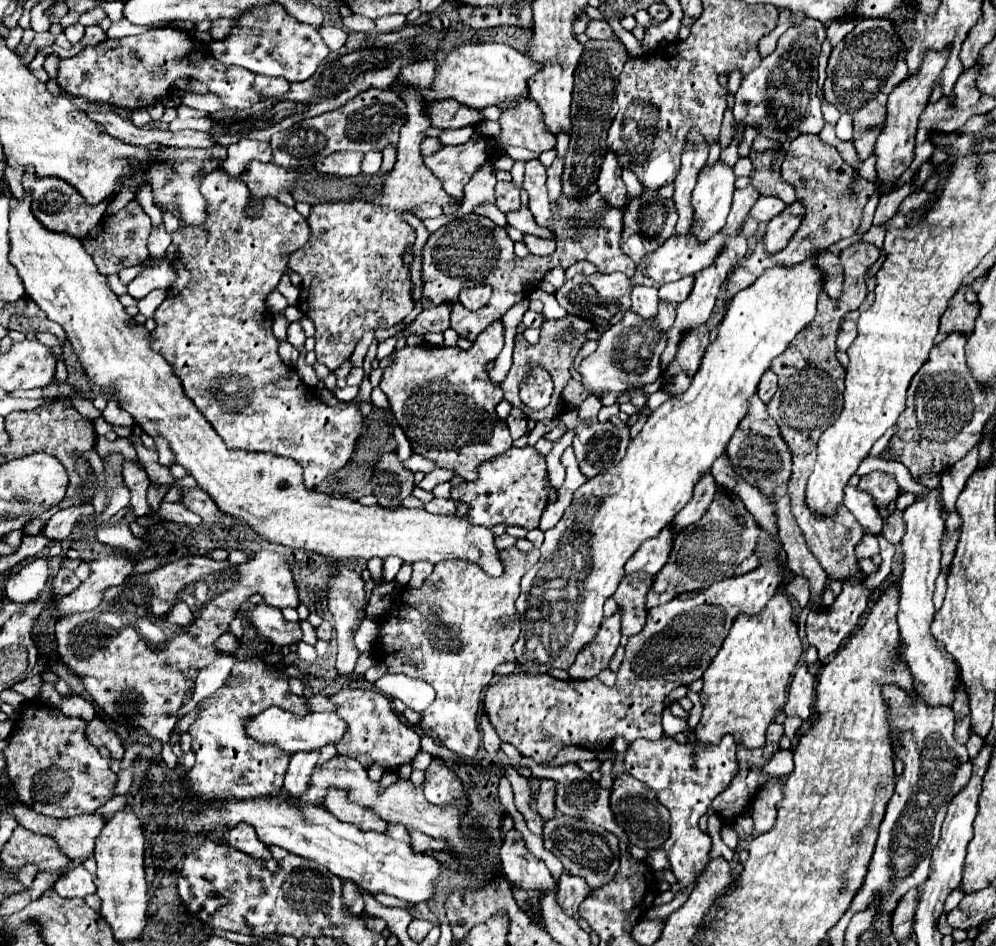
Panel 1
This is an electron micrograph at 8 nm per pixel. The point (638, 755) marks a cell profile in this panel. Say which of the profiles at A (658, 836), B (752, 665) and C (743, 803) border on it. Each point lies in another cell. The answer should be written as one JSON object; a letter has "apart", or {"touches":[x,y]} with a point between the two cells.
{"A":{"touches":[657,800]},"B":{"touches":[719,741]},"C":{"touches":[732,778]}}

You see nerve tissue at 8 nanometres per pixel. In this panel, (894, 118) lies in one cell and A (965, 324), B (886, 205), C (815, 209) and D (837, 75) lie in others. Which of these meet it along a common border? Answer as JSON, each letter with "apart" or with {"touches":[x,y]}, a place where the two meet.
{"A":"apart","B":{"touches":[889,192]},"C":{"touches":[879,184]},"D":{"touches":[885,113]}}

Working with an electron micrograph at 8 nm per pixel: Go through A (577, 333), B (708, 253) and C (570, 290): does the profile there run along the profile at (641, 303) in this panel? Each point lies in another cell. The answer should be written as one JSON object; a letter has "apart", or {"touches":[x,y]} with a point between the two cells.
{"A":"apart","B":{"touches":[646,285]},"C":{"touches":[630,297]}}

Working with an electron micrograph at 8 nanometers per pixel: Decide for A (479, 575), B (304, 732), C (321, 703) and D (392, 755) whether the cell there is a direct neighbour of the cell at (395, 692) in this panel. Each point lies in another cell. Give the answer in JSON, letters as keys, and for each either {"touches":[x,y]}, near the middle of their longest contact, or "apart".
{"A":{"touches":[421,680]},"B":"apart","C":"apart","D":{"touches":[383,694]}}

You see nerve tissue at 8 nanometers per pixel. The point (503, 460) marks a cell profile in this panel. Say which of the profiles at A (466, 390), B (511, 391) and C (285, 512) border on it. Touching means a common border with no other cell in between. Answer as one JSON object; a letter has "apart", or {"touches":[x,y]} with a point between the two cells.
{"A":{"touches":[484,463]},"B":"apart","C":{"touches":[477,524]}}

